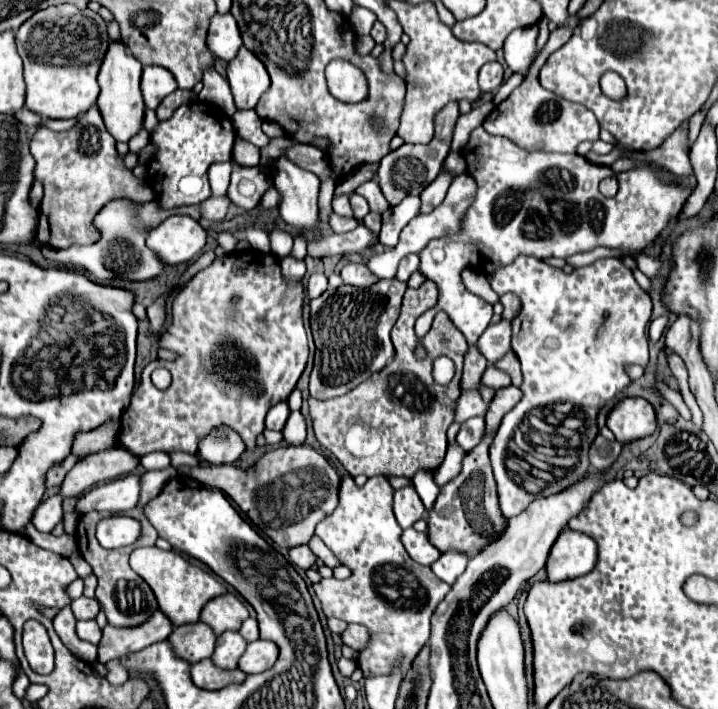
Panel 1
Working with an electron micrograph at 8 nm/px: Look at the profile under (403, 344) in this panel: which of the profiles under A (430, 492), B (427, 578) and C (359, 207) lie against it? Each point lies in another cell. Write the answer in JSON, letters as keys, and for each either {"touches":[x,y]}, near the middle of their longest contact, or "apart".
{"A":{"touches":[420,468]},"B":{"touches":[377,475]},"C":"apart"}

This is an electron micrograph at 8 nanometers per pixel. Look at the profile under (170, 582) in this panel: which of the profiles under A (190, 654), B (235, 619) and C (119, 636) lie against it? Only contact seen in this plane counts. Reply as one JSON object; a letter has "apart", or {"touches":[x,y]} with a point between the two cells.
{"A":{"touches":[185,624]},"B":{"touches":[208,601]},"C":{"touches":[166,616]}}

